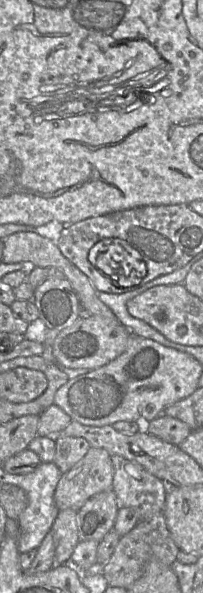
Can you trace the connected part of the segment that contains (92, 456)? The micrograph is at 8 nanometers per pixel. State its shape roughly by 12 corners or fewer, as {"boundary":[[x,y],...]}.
{"boundary":[[90,447],[62,474],[57,508],[79,511],[113,490],[108,451]]}

